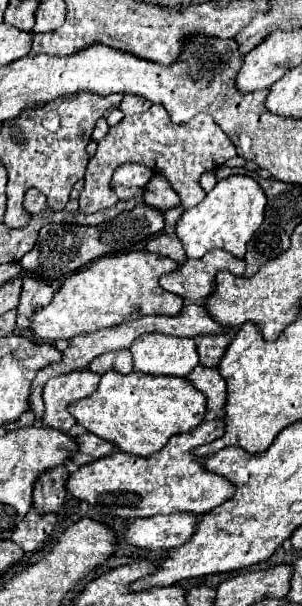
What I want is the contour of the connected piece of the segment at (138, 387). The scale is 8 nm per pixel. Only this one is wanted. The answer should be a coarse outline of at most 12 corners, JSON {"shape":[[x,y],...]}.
{"shape":[[107,371],[69,411],[151,457],[205,419],[185,377]]}

